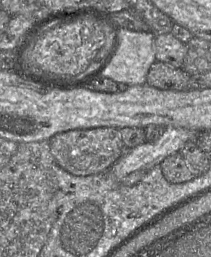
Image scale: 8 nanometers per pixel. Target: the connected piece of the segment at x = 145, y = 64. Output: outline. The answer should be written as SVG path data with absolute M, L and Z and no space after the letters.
M116 29L116 44L101 75L128 87L146 84L147 73L156 61L155 34Z

